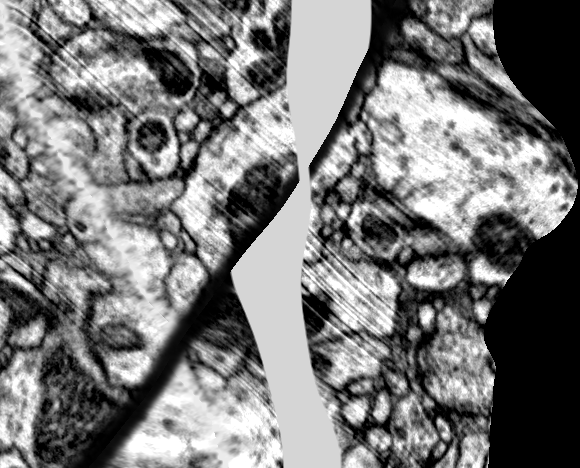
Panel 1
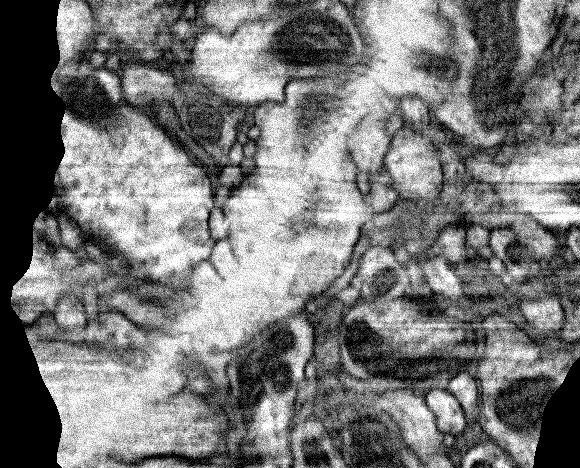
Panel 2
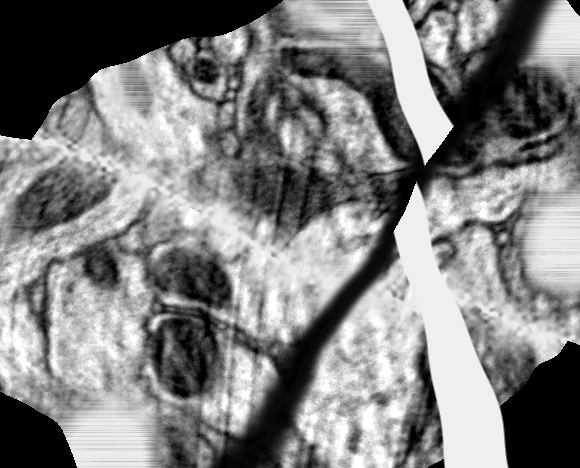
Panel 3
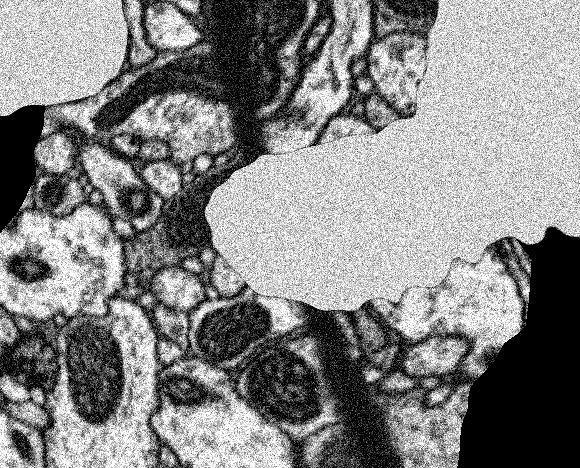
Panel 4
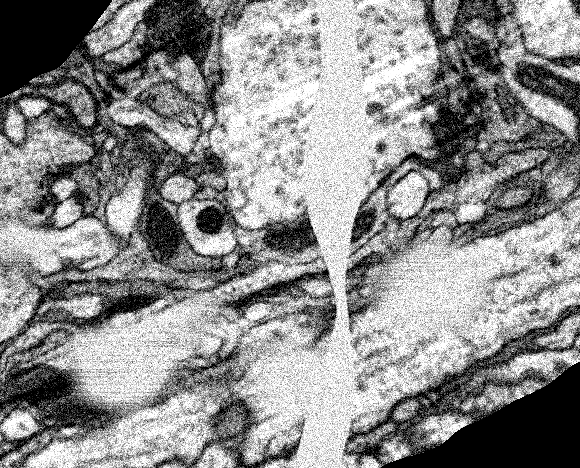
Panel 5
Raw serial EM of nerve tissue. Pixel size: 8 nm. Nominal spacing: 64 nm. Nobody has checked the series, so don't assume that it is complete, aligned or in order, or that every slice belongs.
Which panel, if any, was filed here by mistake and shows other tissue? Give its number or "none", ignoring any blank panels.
5

